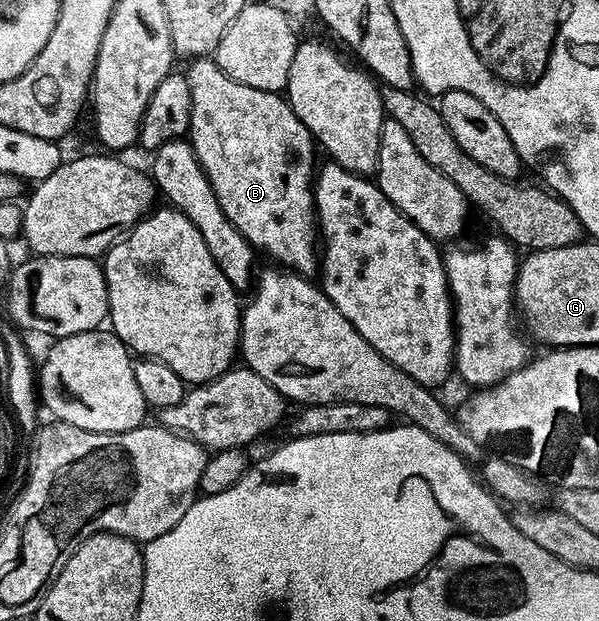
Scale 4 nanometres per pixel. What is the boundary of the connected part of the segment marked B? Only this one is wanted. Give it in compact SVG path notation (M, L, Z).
M212 58L193 60L187 67L186 75L190 82L190 102L192 103L190 126L188 127L187 135L190 137L194 154L198 154L198 162L202 162L202 170L206 170L206 174L210 178L210 186L214 190L214 194L218 194L218 203L222 206L222 211L226 214L226 218L230 218L230 222L234 222L234 226L238 226L238 230L252 244L253 249L257 253L263 254L265 252L272 259L269 261L301 274L312 274L315 268L317 271L318 225L316 223L314 177L318 171L318 159L316 160L318 145L312 138L312 132L306 130L306 126L302 126L298 114L294 114L294 110L289 106L287 99L281 93L254 90L254 86L242 86L238 82L234 82L234 78L226 75L217 66L215 59Z

